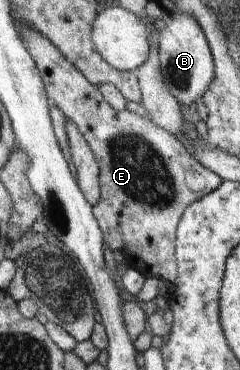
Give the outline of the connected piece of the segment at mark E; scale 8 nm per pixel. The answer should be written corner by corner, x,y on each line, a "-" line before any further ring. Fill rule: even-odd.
26,23
19,33
28,53
36,63
51,104
58,107
64,116
76,125
96,159
101,197
98,205
93,207
93,215
100,227
103,243
115,253
122,252
130,266
138,269
145,278
164,279
172,284
177,277
175,241
178,223
192,203
212,193
222,185
223,180
216,173
202,167
188,153
186,144
172,133
154,125
150,119
127,110
116,111
110,107
104,101
99,87
89,83
88,79
69,63
42,33
28,27

